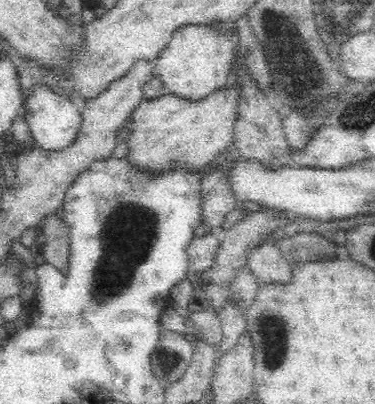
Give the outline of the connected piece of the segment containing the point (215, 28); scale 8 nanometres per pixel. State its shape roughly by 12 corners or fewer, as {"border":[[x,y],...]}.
{"border":[[236,21],[187,23],[153,61],[170,91],[201,97],[225,81]]}

